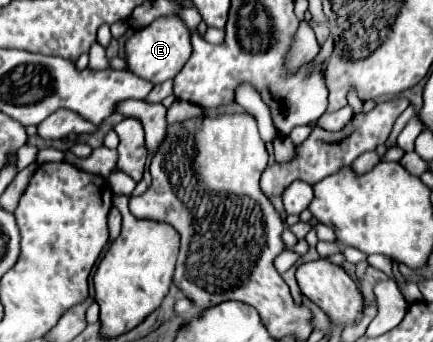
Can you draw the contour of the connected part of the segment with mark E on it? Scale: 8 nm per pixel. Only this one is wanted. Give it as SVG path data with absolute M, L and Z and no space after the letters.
M159 18L153 24L135 30L133 36L125 42L125 62L127 70L143 80L149 80L151 84L163 84L165 80L171 80L177 76L177 72L185 66L185 62L191 56L191 42L189 42L189 30L181 20L175 18Z

